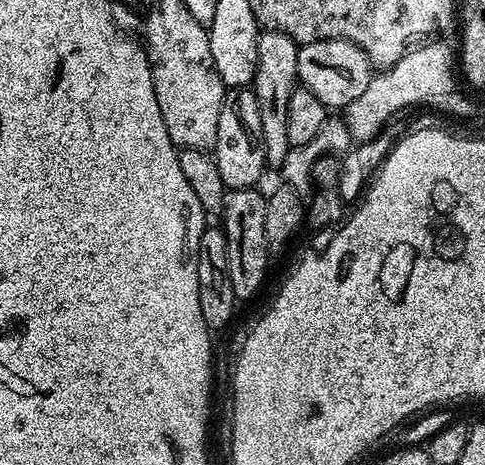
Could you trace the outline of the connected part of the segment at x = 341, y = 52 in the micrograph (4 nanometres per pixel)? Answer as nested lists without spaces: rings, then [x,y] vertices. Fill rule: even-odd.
[[[325,39],[308,45],[299,45],[297,55],[298,84],[313,91],[313,95],[327,106],[328,110],[343,111],[367,87],[373,76],[373,66],[368,57],[351,41]]]

